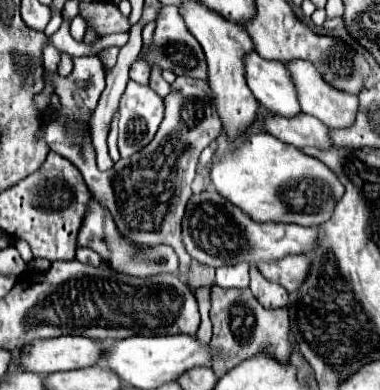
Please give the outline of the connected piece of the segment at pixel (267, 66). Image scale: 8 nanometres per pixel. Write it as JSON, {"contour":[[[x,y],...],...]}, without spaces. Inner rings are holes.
{"contour":[[[248,52],[244,66],[248,88],[262,106],[266,106],[272,114],[288,118],[300,114],[290,72],[282,62],[270,62],[256,52]]]}

